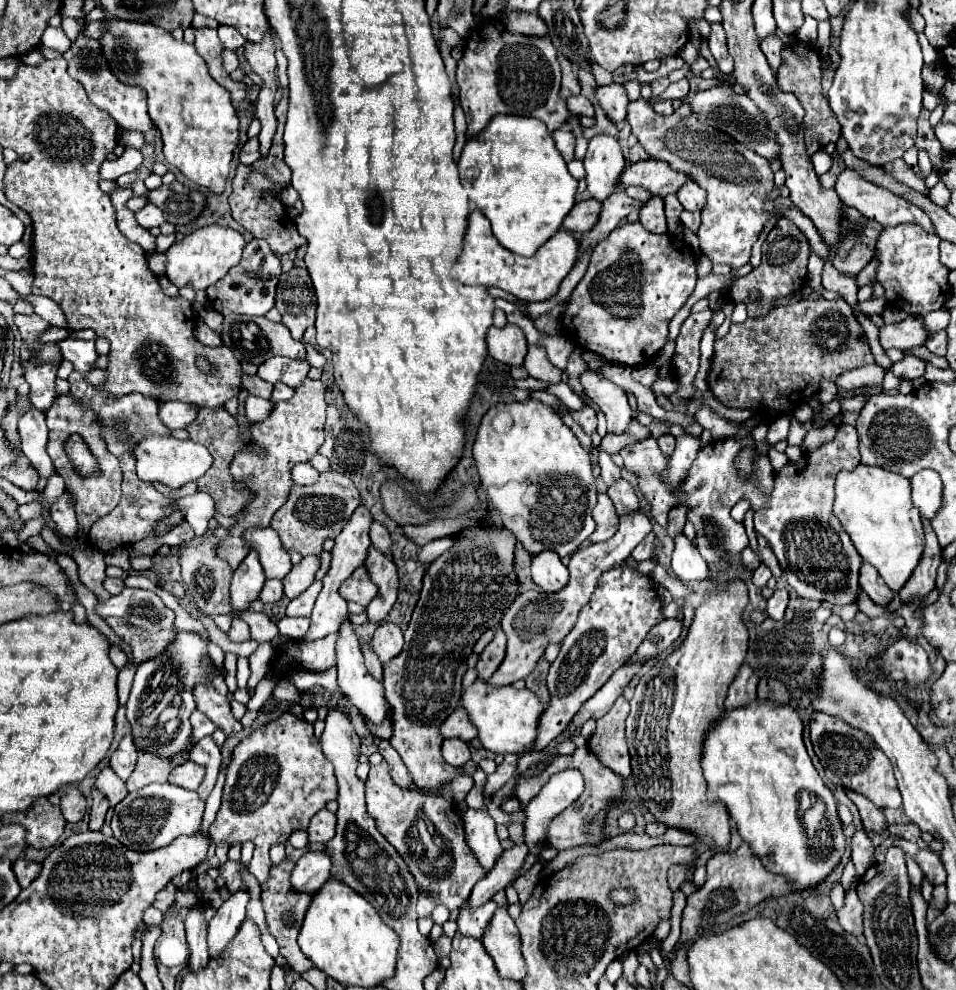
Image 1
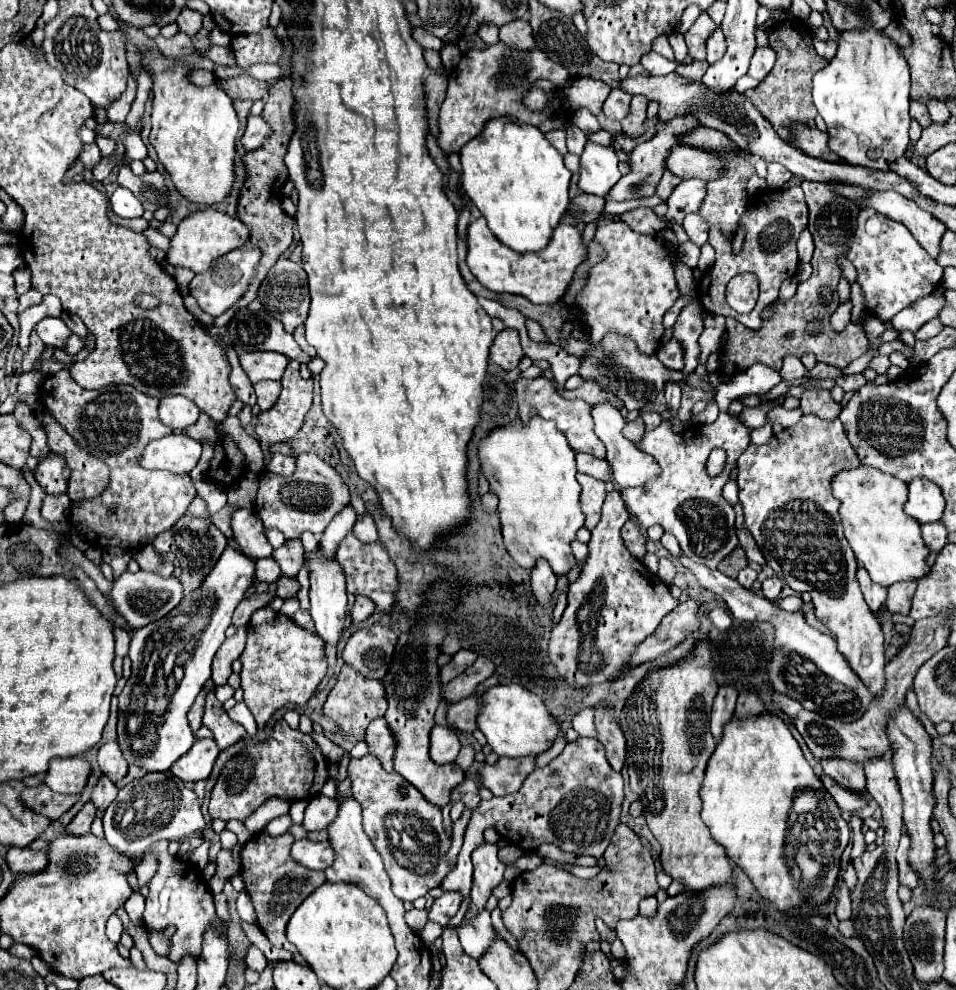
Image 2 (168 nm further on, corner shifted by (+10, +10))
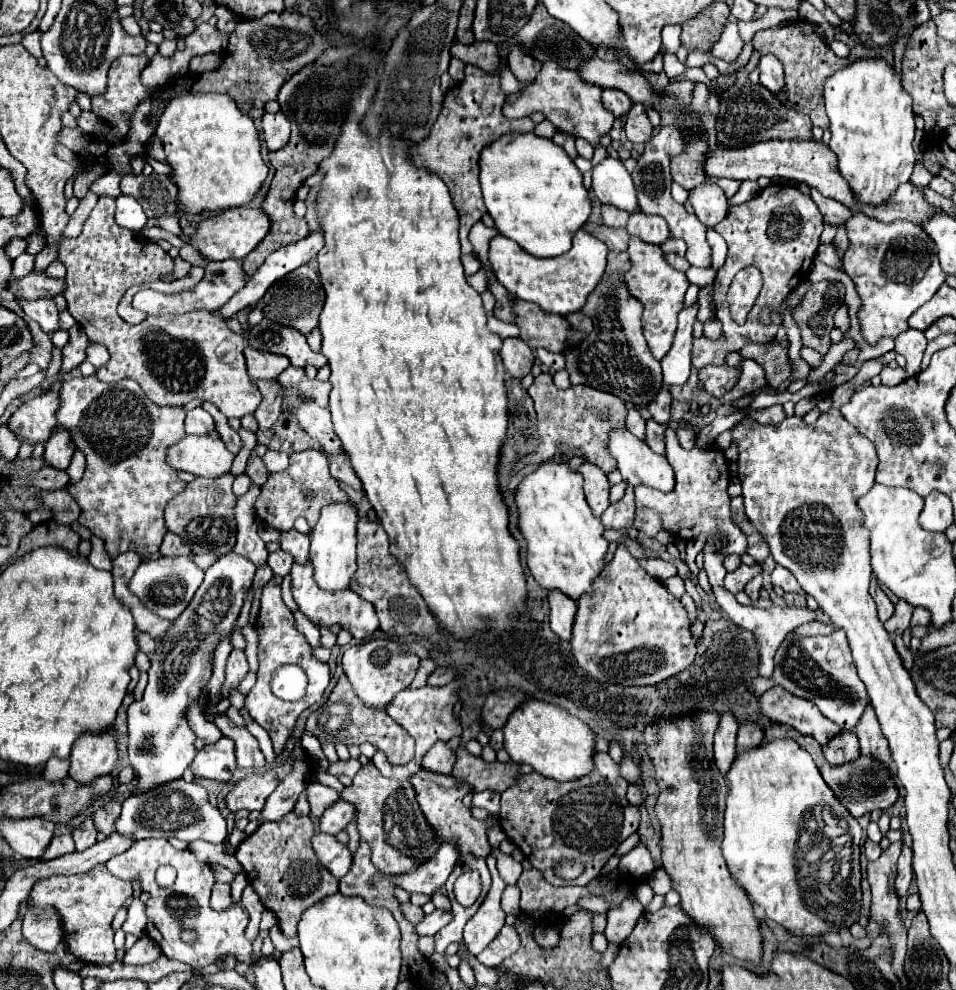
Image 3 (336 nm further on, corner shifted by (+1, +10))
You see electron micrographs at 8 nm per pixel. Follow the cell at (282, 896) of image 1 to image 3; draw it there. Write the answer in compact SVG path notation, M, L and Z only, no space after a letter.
M289 813L281 821L263 823L237 847L235 853L243 865L249 885L257 891L261 903L277 917L279 929L285 937L297 937L297 923L307 907L325 895L337 893L339 881L317 861L311 849L313 835L315 827L309 817Z

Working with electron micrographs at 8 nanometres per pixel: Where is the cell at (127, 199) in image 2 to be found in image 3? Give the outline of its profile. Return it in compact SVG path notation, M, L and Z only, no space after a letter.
M125 195L117 197L115 219L117 219L117 223L121 227L133 229L133 231L139 231L139 229L143 229L147 225L147 217L145 217L143 207L137 203L135 197L125 197Z

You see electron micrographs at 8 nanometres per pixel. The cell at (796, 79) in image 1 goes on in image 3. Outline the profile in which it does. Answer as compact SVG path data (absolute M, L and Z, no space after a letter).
M791 21L787 25L777 25L777 27L759 31L753 37L753 45L761 53L777 55L777 59L785 67L785 89L781 89L781 93L777 93L775 97L785 107L809 115L813 125L819 125L821 129L827 129L829 127L829 117L825 115L825 107L823 107L823 81L829 75L833 75L837 69L851 63L851 57L849 59L837 57L829 49L829 45L821 39L821 35L817 33L817 27L813 23L807 23L807 21Z

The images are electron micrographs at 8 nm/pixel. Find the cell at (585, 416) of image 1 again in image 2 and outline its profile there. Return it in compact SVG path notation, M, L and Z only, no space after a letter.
M538 377L538 379L518 379L514 383L516 387L516 397L518 397L518 407L520 407L520 419L522 421L528 421L530 419L530 411L536 409L536 413L542 417L542 419L554 419L558 423L558 429L566 435L570 447L574 451L584 451L584 453L590 453L598 459L604 459L604 445L602 441L596 437L594 433L594 427L592 427L592 405L582 401L582 399L564 399L562 395L558 395L558 391L554 391L552 383L544 377Z

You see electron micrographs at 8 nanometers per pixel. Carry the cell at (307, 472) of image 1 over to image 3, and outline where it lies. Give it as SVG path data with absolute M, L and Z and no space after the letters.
M267 451L263 455L263 463L267 467L267 471L285 471L289 467L289 455L281 453L281 451Z

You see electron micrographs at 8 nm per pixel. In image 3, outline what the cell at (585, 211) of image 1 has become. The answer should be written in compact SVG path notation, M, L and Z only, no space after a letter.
M601 205L601 217L607 227L625 227L629 213L625 213L623 209L617 209L613 205Z

